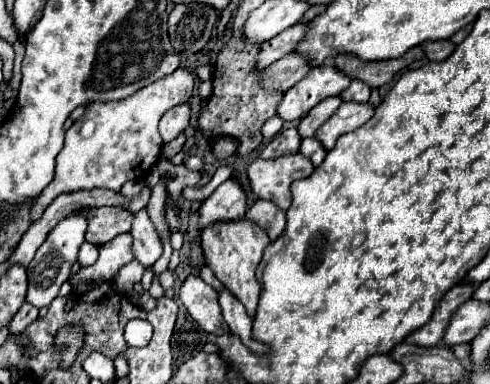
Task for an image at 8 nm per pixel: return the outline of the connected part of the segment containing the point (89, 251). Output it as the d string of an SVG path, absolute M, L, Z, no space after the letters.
M83 242L81 250L79 250L79 264L81 266L91 266L97 260L97 254L99 254L99 248L95 244Z

